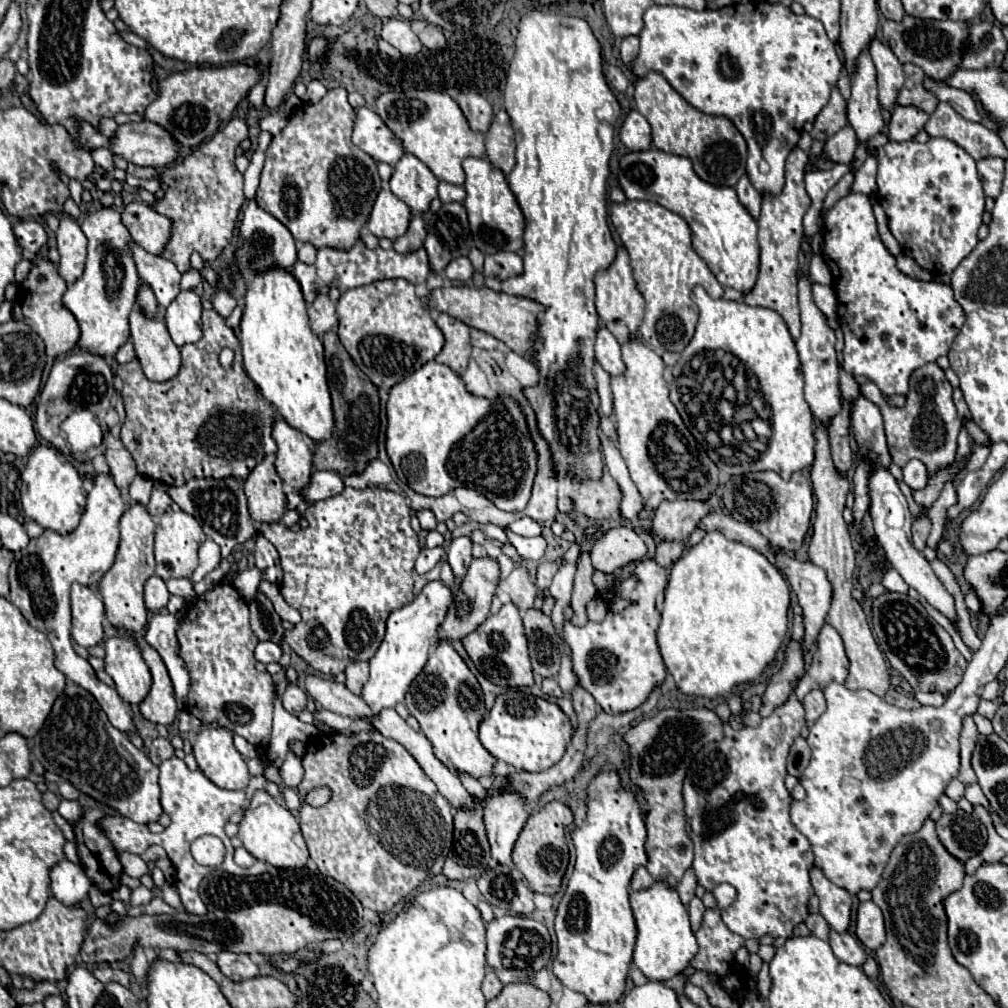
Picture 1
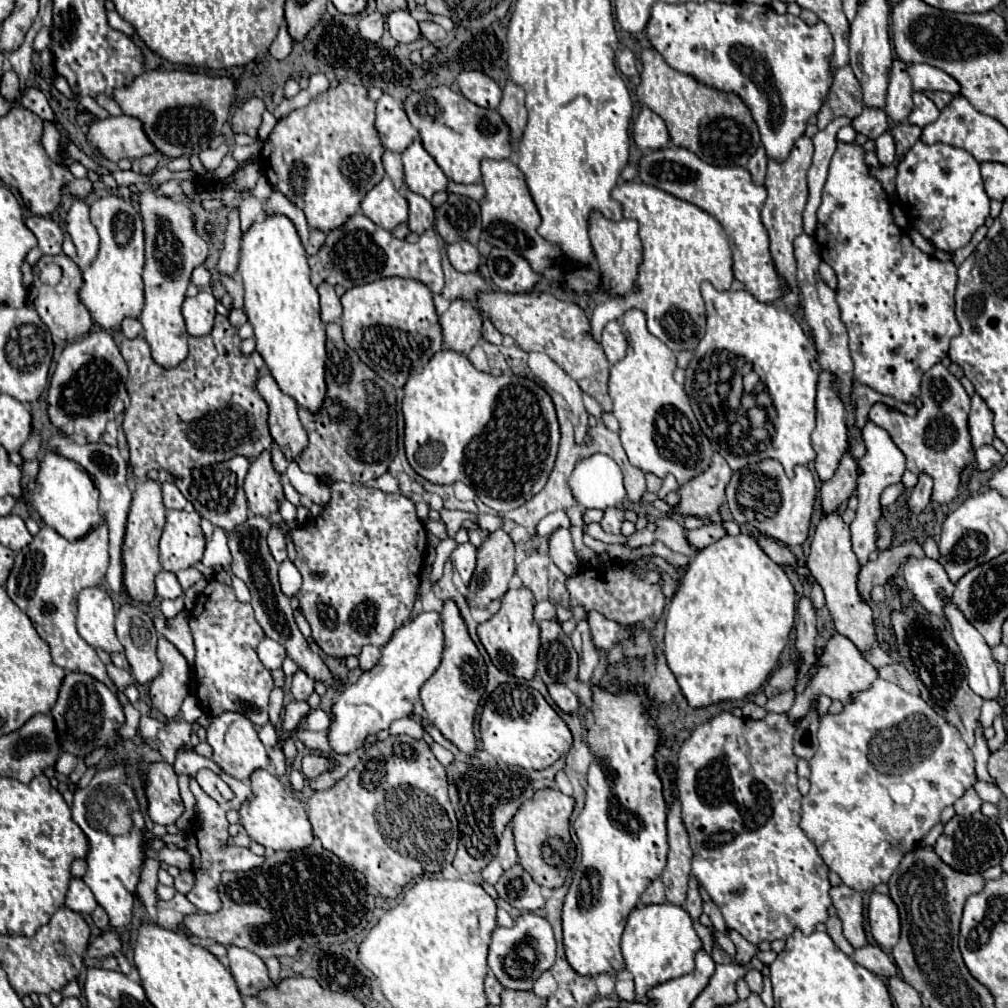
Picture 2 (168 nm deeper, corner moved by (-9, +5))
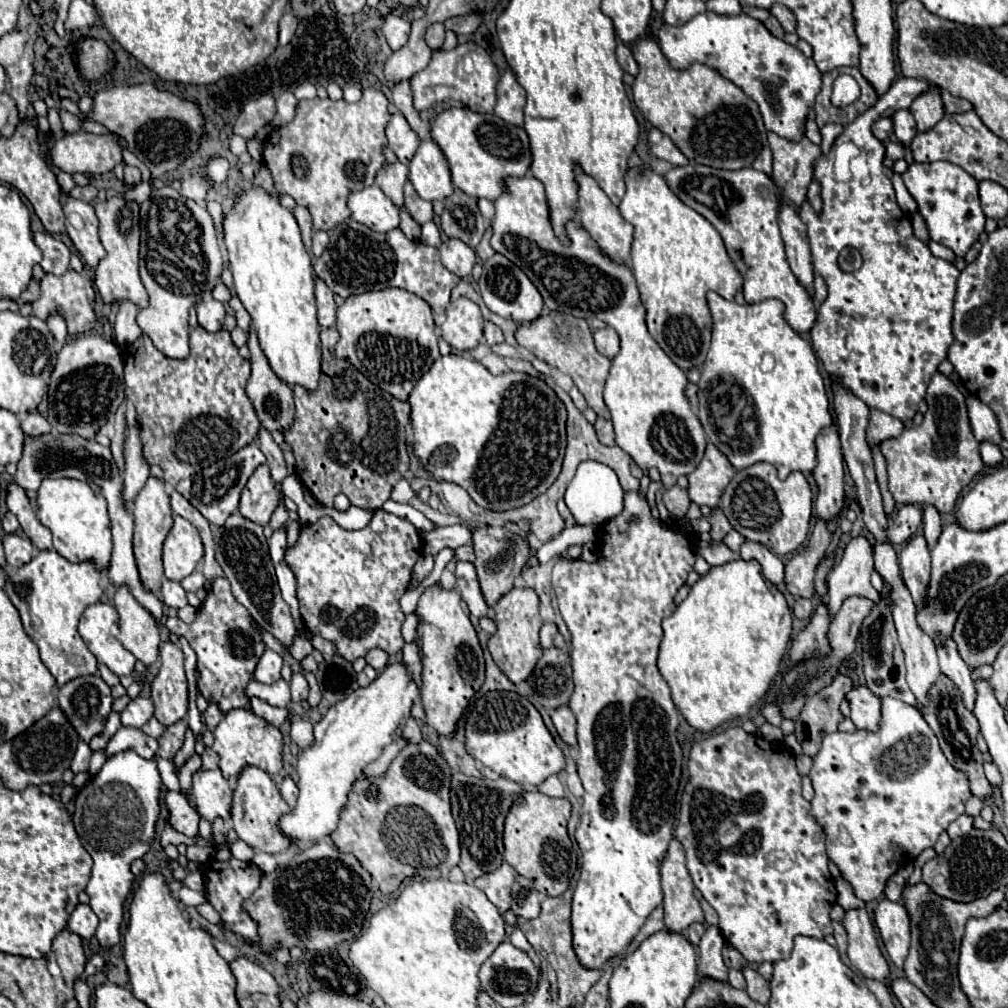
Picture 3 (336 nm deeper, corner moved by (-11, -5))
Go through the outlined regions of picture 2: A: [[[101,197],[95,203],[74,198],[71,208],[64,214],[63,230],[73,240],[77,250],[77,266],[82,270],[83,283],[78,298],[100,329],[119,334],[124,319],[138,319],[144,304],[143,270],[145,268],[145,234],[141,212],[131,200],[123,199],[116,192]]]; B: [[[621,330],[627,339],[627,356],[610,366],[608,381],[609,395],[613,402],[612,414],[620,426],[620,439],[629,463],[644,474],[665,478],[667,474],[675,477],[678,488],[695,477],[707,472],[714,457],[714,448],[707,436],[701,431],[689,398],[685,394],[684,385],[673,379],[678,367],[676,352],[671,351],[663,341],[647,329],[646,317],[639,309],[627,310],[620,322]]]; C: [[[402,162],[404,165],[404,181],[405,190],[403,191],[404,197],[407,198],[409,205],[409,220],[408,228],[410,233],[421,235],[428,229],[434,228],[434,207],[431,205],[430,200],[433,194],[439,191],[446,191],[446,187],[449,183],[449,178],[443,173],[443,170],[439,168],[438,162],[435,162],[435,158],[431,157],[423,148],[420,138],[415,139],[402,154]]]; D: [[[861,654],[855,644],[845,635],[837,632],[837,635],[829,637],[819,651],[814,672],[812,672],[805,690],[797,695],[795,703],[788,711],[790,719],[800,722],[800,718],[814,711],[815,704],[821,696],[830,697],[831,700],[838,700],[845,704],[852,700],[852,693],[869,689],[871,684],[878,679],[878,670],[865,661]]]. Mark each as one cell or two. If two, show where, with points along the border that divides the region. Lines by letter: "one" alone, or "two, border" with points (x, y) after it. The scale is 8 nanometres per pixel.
A: two, border (89, 203), (89, 219), (96, 229), (99, 242), (94, 258), (82, 270)
B: one
C: two, border (405, 189), (410, 189), (429, 200)
D: one

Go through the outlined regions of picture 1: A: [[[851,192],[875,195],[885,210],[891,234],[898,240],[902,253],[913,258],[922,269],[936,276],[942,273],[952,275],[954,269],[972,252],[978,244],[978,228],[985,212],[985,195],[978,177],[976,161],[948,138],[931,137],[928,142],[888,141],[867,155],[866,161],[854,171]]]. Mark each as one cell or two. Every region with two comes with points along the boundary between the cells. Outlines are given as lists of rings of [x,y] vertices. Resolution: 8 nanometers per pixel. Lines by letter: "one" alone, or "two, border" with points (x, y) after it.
A: two, border (874, 152), (877, 160), (876, 195)

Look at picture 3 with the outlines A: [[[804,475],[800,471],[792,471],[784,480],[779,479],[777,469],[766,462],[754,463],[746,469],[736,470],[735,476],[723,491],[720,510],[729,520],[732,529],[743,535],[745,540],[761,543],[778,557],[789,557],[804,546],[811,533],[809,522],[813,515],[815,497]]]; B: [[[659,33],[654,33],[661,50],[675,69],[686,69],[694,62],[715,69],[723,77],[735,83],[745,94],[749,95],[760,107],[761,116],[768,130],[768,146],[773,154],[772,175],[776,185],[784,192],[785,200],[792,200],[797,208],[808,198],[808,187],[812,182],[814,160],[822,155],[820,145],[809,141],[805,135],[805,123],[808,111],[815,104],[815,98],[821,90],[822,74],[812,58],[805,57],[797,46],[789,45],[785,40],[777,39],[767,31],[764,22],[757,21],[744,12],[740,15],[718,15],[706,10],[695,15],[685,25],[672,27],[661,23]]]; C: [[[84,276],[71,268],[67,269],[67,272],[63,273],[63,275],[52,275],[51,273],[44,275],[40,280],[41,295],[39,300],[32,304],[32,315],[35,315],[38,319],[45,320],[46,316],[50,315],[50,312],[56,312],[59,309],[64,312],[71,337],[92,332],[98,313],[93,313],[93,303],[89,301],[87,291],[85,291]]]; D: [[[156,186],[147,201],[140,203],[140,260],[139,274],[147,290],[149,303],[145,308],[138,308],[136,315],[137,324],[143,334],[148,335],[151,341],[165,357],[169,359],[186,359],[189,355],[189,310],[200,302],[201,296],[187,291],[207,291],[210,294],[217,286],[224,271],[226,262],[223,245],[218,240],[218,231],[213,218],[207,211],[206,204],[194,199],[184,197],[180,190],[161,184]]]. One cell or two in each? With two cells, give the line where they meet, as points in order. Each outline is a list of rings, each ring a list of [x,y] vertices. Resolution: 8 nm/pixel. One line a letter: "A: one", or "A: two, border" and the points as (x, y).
A: one
B: two, border (804, 126), (801, 129), (801, 136), (797, 140), (790, 140), (771, 130), (768, 131)
C: one
D: one

